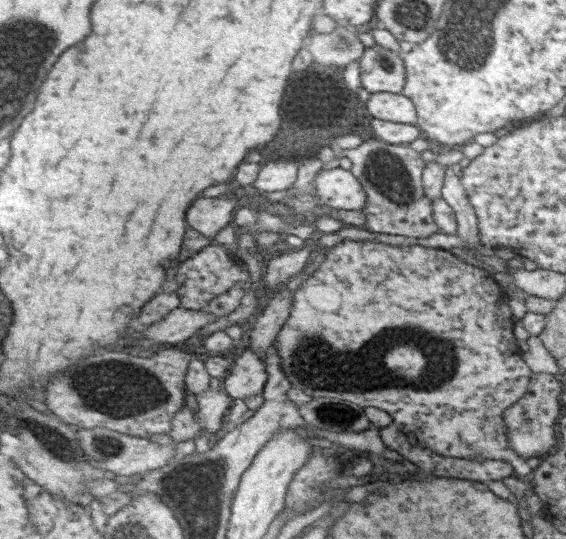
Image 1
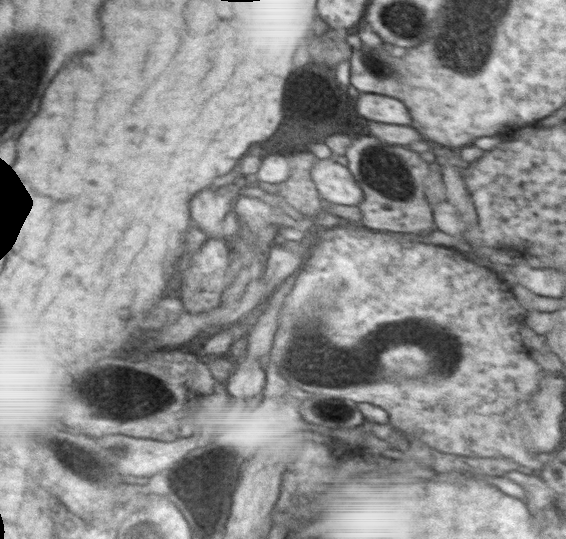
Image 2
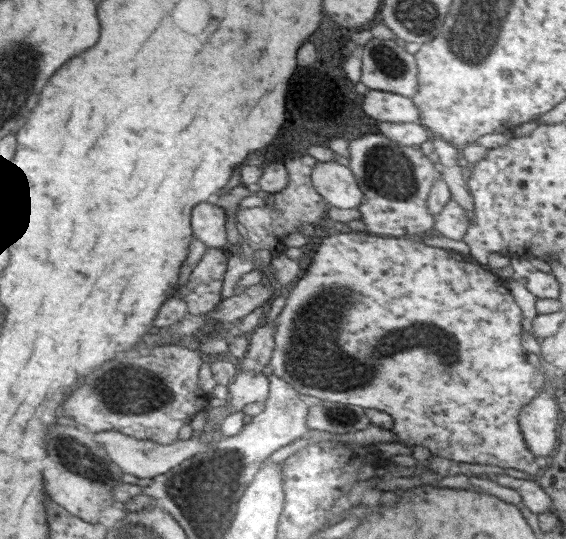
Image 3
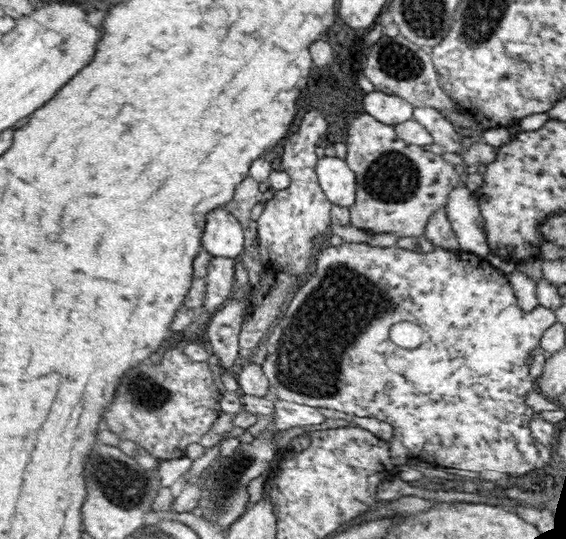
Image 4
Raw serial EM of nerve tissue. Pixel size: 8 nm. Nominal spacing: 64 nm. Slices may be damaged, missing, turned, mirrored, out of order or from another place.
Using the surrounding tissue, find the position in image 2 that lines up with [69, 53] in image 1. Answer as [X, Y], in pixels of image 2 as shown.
[72, 57]

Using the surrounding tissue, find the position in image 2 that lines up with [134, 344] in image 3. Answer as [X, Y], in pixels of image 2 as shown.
[131, 349]

